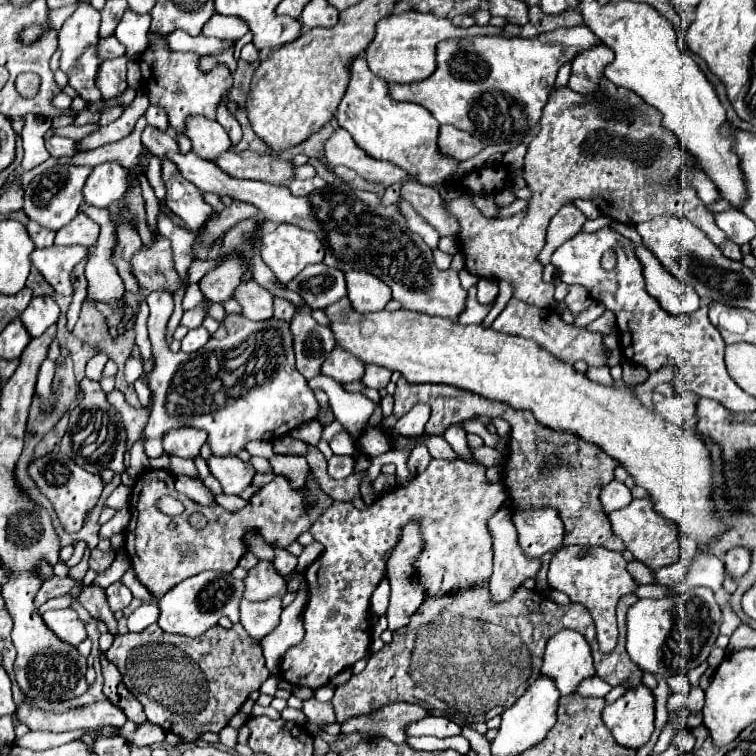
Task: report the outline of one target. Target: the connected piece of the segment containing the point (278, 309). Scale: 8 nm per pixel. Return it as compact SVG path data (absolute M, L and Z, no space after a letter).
M274 299L274 317L276 319L280 319L280 321L292 321L292 317L294 317L294 305L292 303L288 303L286 299Z

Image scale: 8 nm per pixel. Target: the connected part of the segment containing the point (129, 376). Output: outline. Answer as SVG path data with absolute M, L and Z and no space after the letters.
M128 359L126 361L126 367L124 367L124 373L126 373L126 381L136 381L144 375L144 369L142 369L142 359Z

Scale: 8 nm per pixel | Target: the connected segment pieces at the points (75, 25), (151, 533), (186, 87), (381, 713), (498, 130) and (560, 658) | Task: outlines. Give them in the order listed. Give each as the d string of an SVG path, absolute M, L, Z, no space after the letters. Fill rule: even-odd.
M80 1L78 9L66 19L66 23L58 33L58 47L62 51L60 69L68 75L68 85L72 85L88 105L98 103L102 99L100 89L96 89L96 73L102 61L98 57L98 39L100 39L98 27L100 27L100 13L92 5Z
M148 469L136 479L136 485L132 487L132 501L130 501L132 519L126 529L124 549L130 557L130 563L134 567L138 581L150 591L152 599L158 601L174 585L178 585L180 581L184 581L192 575L198 575L202 571L212 569L212 571L230 573L238 565L240 557L248 551L248 547L246 547L248 533L262 535L262 539L270 547L272 545L280 545L280 549L288 547L292 541L298 539L298 535L308 531L310 525L320 517L320 513L324 509L328 509L330 505L332 505L332 497L328 497L316 485L312 475L308 477L308 485L302 491L294 491L290 487L288 479L278 475L272 483L268 483L256 495L252 495L244 509L230 513L218 505L214 505L214 507L196 505L182 493L176 493L174 475L170 471ZM162 495L172 495L172 497L180 499L184 503L186 511L178 517L162 515L154 507L154 503ZM192 513L202 513L208 519L204 529L194 529L188 523L188 517ZM170 523L176 523L176 529L170 529Z
M150 33L150 47L142 53L142 63L146 65L144 83L152 105L162 105L168 113L170 127L184 131L184 121L190 115L204 115L208 119L216 117L216 109L228 89L232 87L232 75L228 67L220 65L212 73L202 73L198 69L200 55L196 53L176 53L166 47L166 39Z
M398 702L384 706L374 715L376 721L368 725L366 717L356 717L342 723L342 733L364 733L370 737L384 737L392 743L404 743L408 735L404 733L404 727L412 721L428 717L429 713L416 704Z
M586 25L572 27L572 29L556 29L550 33L536 35L532 39L502 37L502 35L448 39L438 43L436 49L438 67L434 75L410 85L392 83L390 95L396 101L412 101L426 107L436 117L436 121L452 123L456 129L472 133L482 141L482 145L494 145L498 141L514 141L514 137L522 139L538 125L548 95L554 89L558 69L594 45L600 45L600 39Z
M568 629L550 637L544 653L542 675L552 677L560 695L574 693L584 679L594 677L596 671L586 639Z

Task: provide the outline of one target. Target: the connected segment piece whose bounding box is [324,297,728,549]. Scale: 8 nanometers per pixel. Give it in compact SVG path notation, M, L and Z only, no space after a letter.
M346 297L336 301L336 305L328 305L324 313L328 313L332 321L336 343L364 363L376 363L390 371L400 371L410 383L442 383L492 401L504 401L514 409L532 411L536 421L554 431L578 435L582 441L600 447L608 457L618 461L618 465L628 471L628 475L634 479L634 485L648 491L654 511L664 519L674 521L680 527L680 535L696 541L700 549L708 549L726 533L728 527L716 517L716 507L712 501L712 463L702 435L696 429L684 429L674 423L662 421L660 415L640 403L630 387L600 385L596 381L590 381L584 373L578 373L572 363L560 361L534 341L500 333L482 325L460 325L444 317L412 313L406 309L398 309L394 313L358 313L350 307L350 301Z

